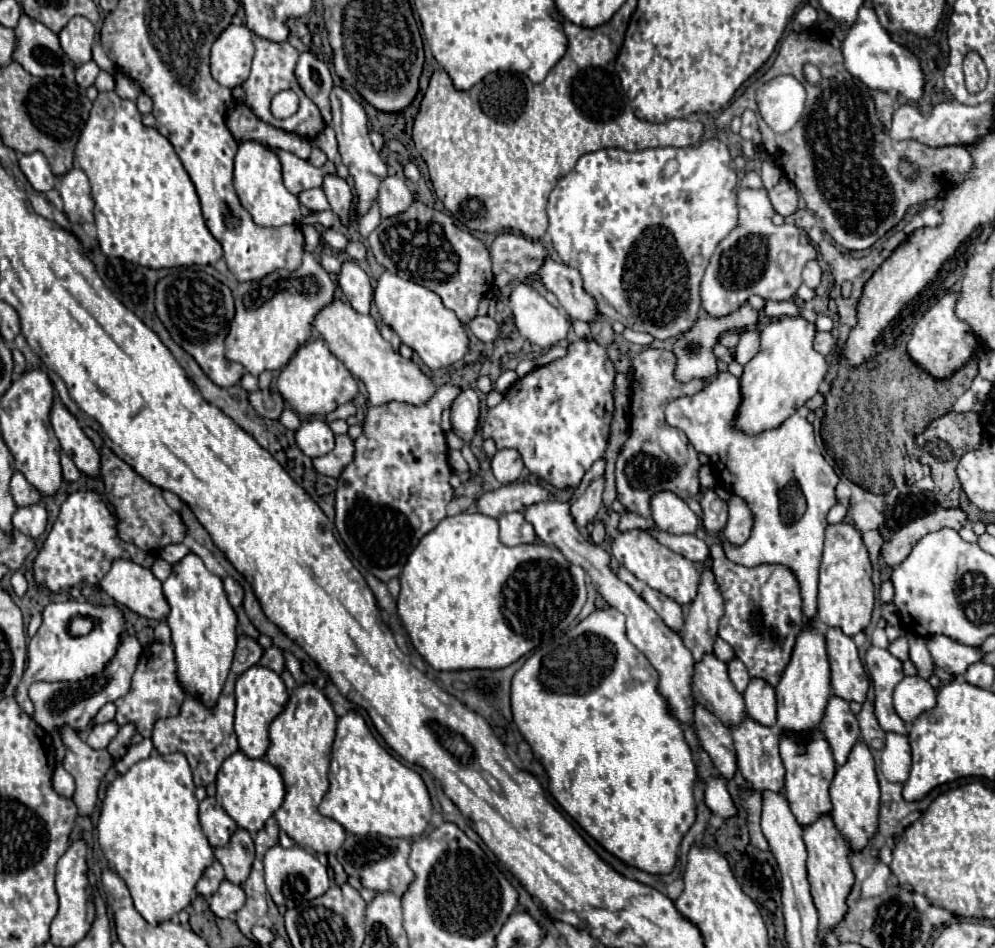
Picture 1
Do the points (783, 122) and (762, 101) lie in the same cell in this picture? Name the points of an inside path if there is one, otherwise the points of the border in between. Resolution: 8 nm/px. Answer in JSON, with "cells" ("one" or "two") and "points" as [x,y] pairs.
{"cells":"one","points":[[777,112]]}

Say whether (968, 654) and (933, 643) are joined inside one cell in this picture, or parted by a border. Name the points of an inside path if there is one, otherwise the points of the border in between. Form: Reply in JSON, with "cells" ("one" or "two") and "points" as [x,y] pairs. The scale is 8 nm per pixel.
{"cells":"one","points":[[950,651]]}

